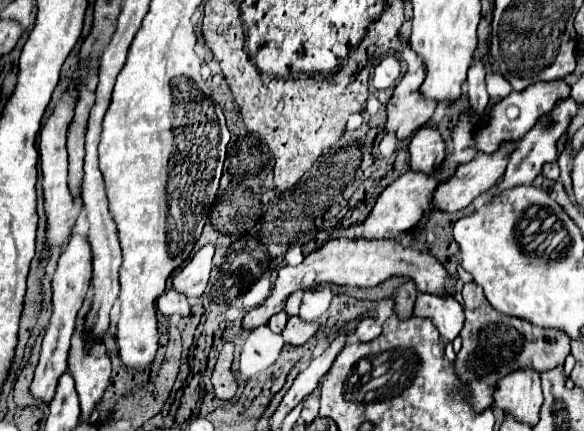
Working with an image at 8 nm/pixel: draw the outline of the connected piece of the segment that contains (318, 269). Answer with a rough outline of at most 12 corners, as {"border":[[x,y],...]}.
{"border":[[331,239],[285,265],[243,329],[265,325],[297,289],[375,287],[395,275],[451,295],[433,255],[397,241]]}

